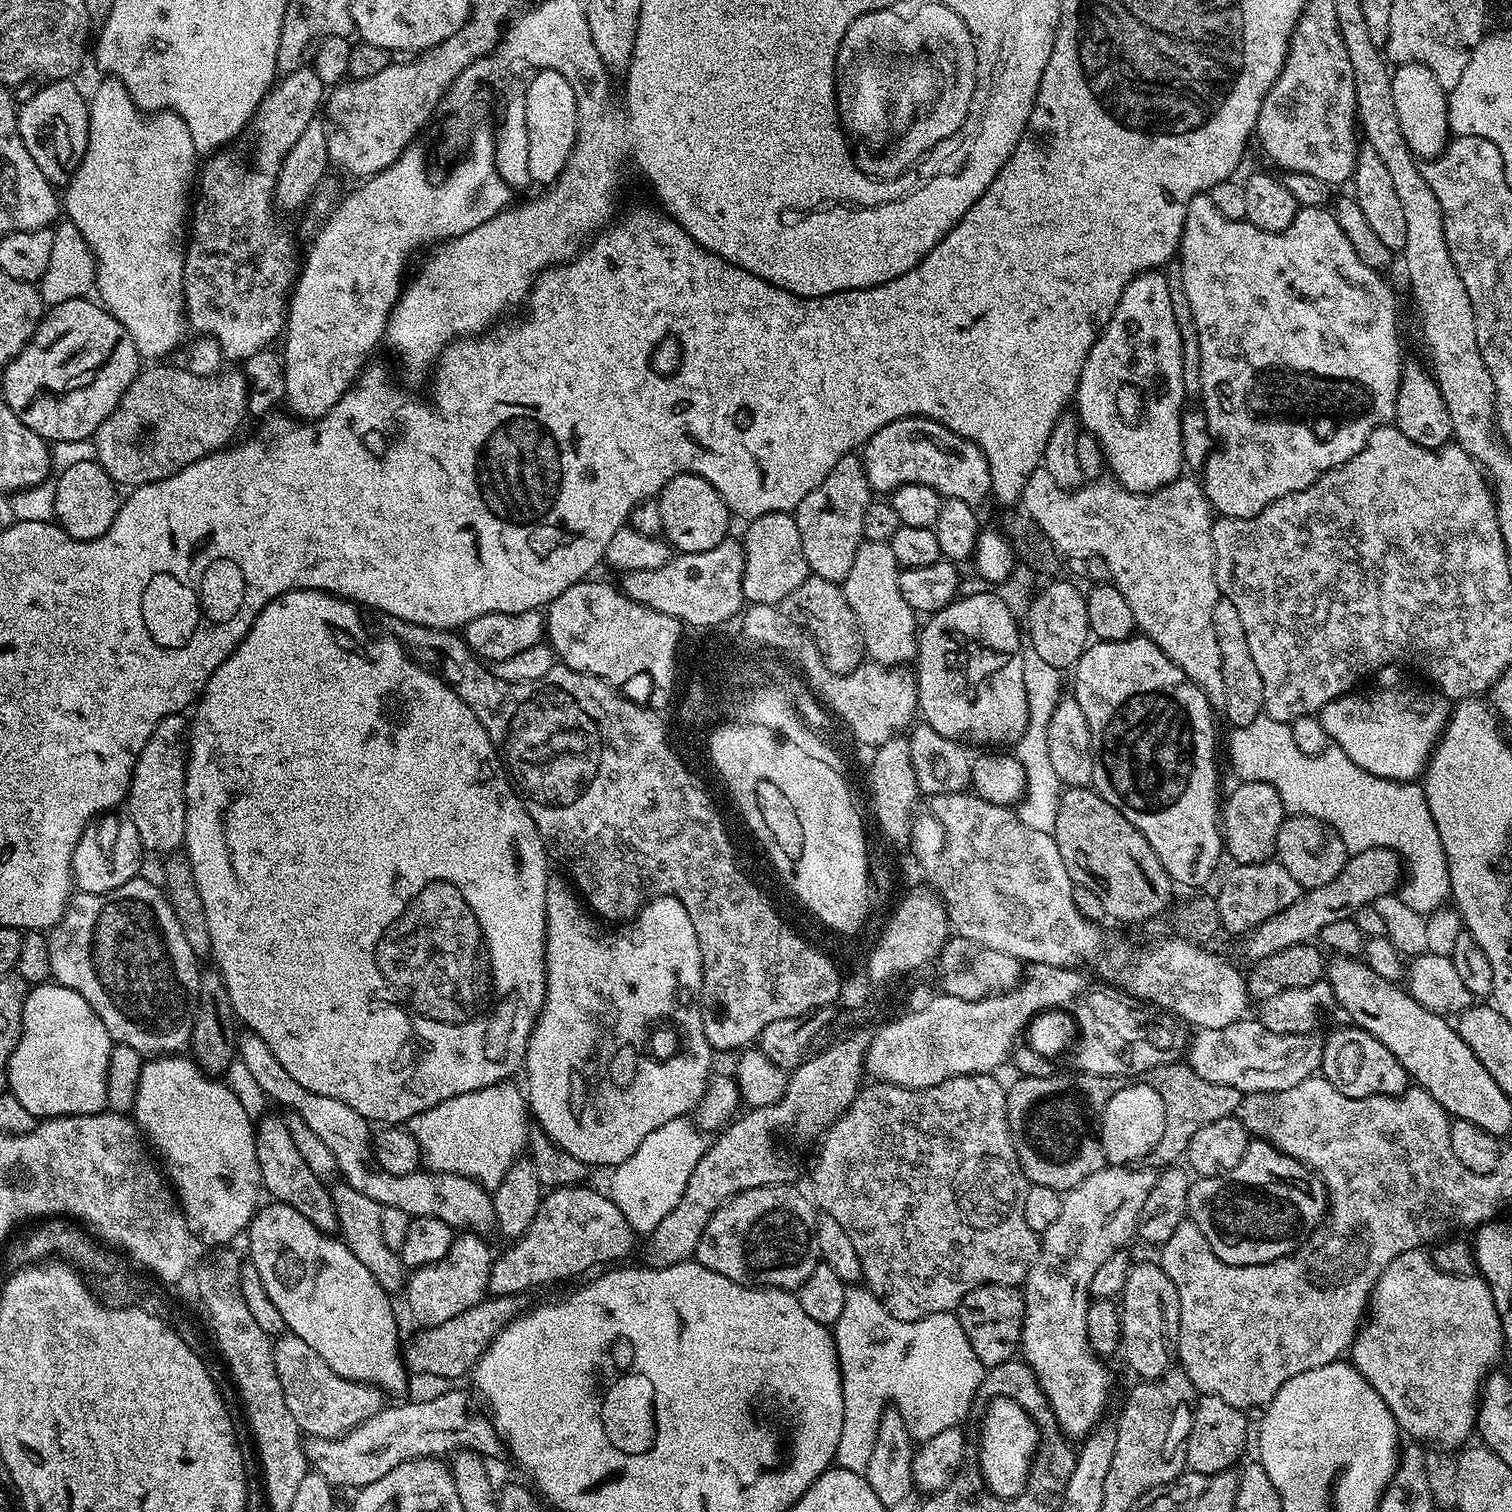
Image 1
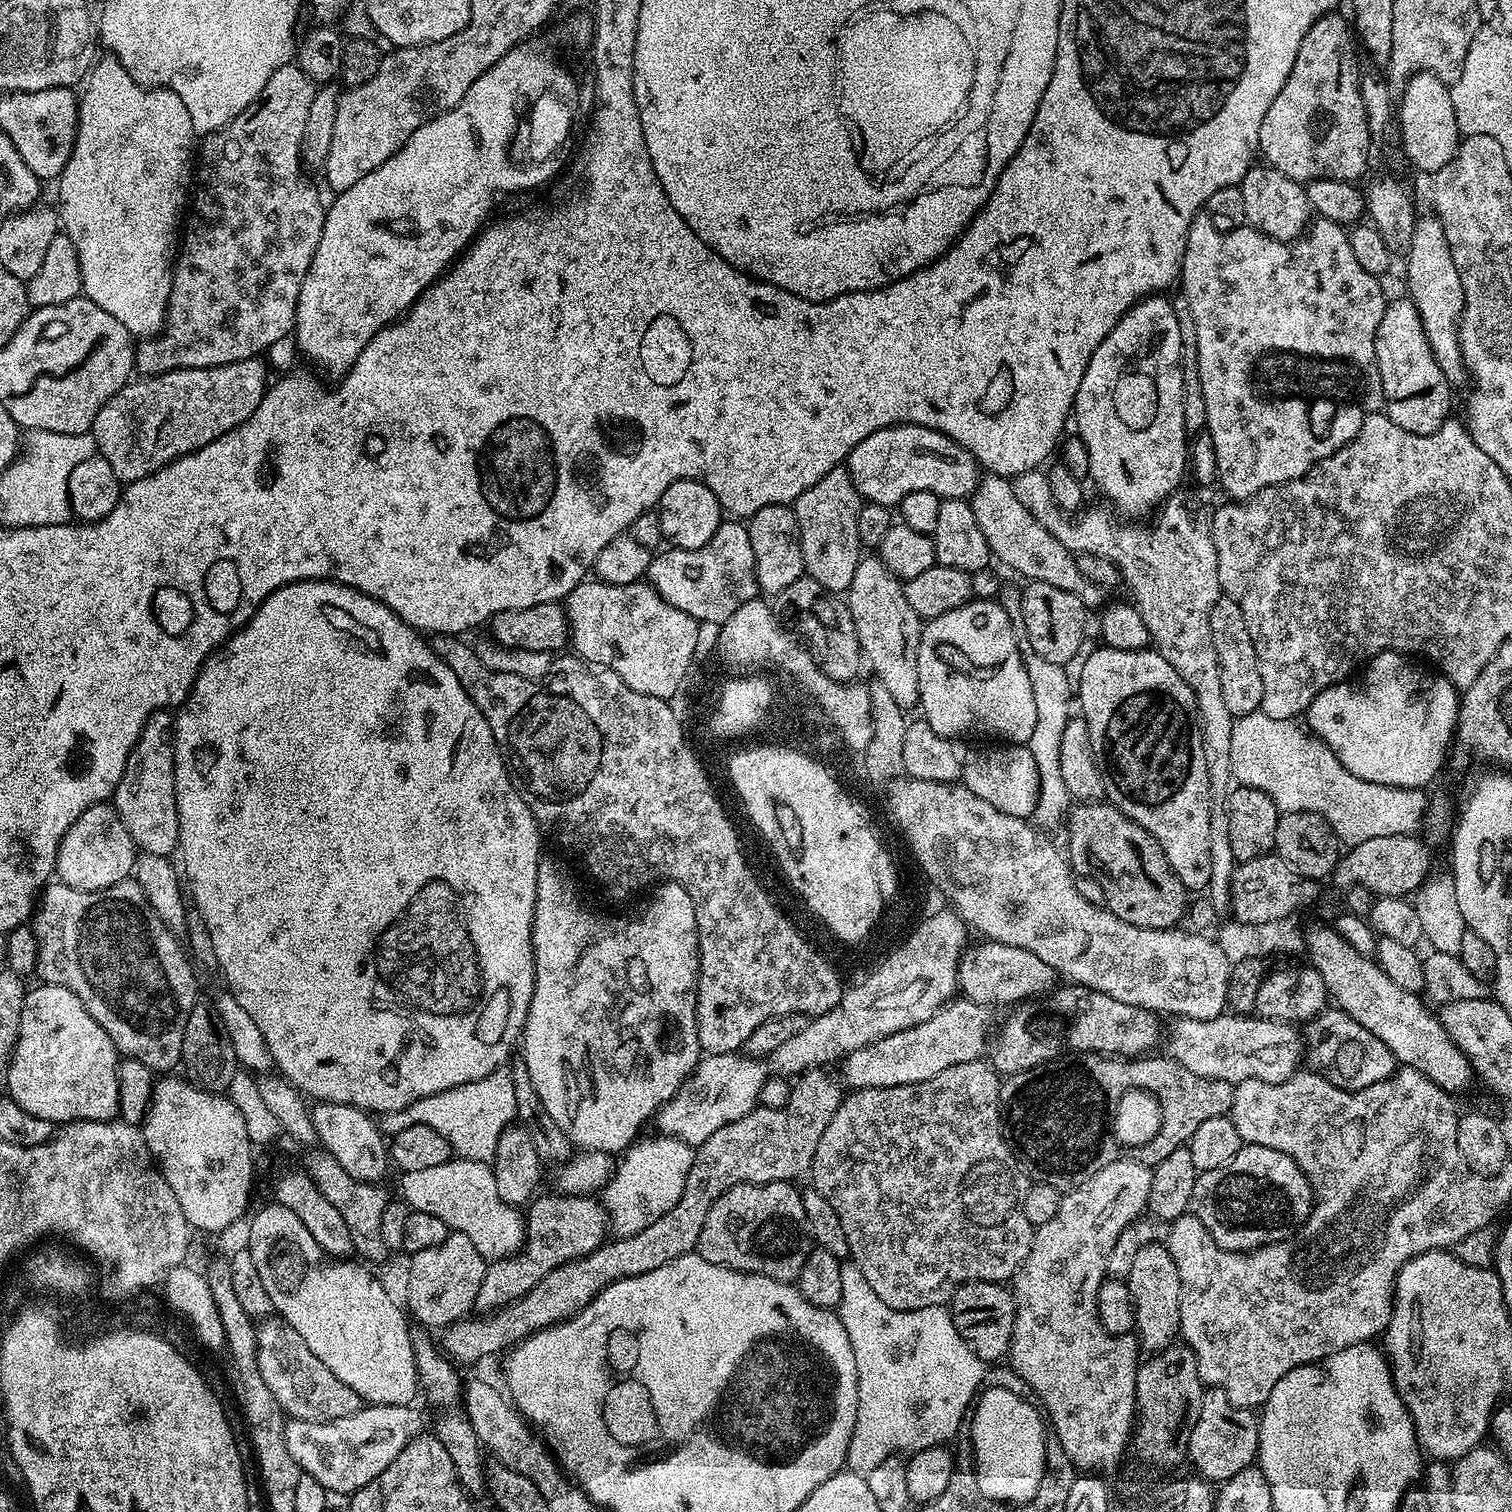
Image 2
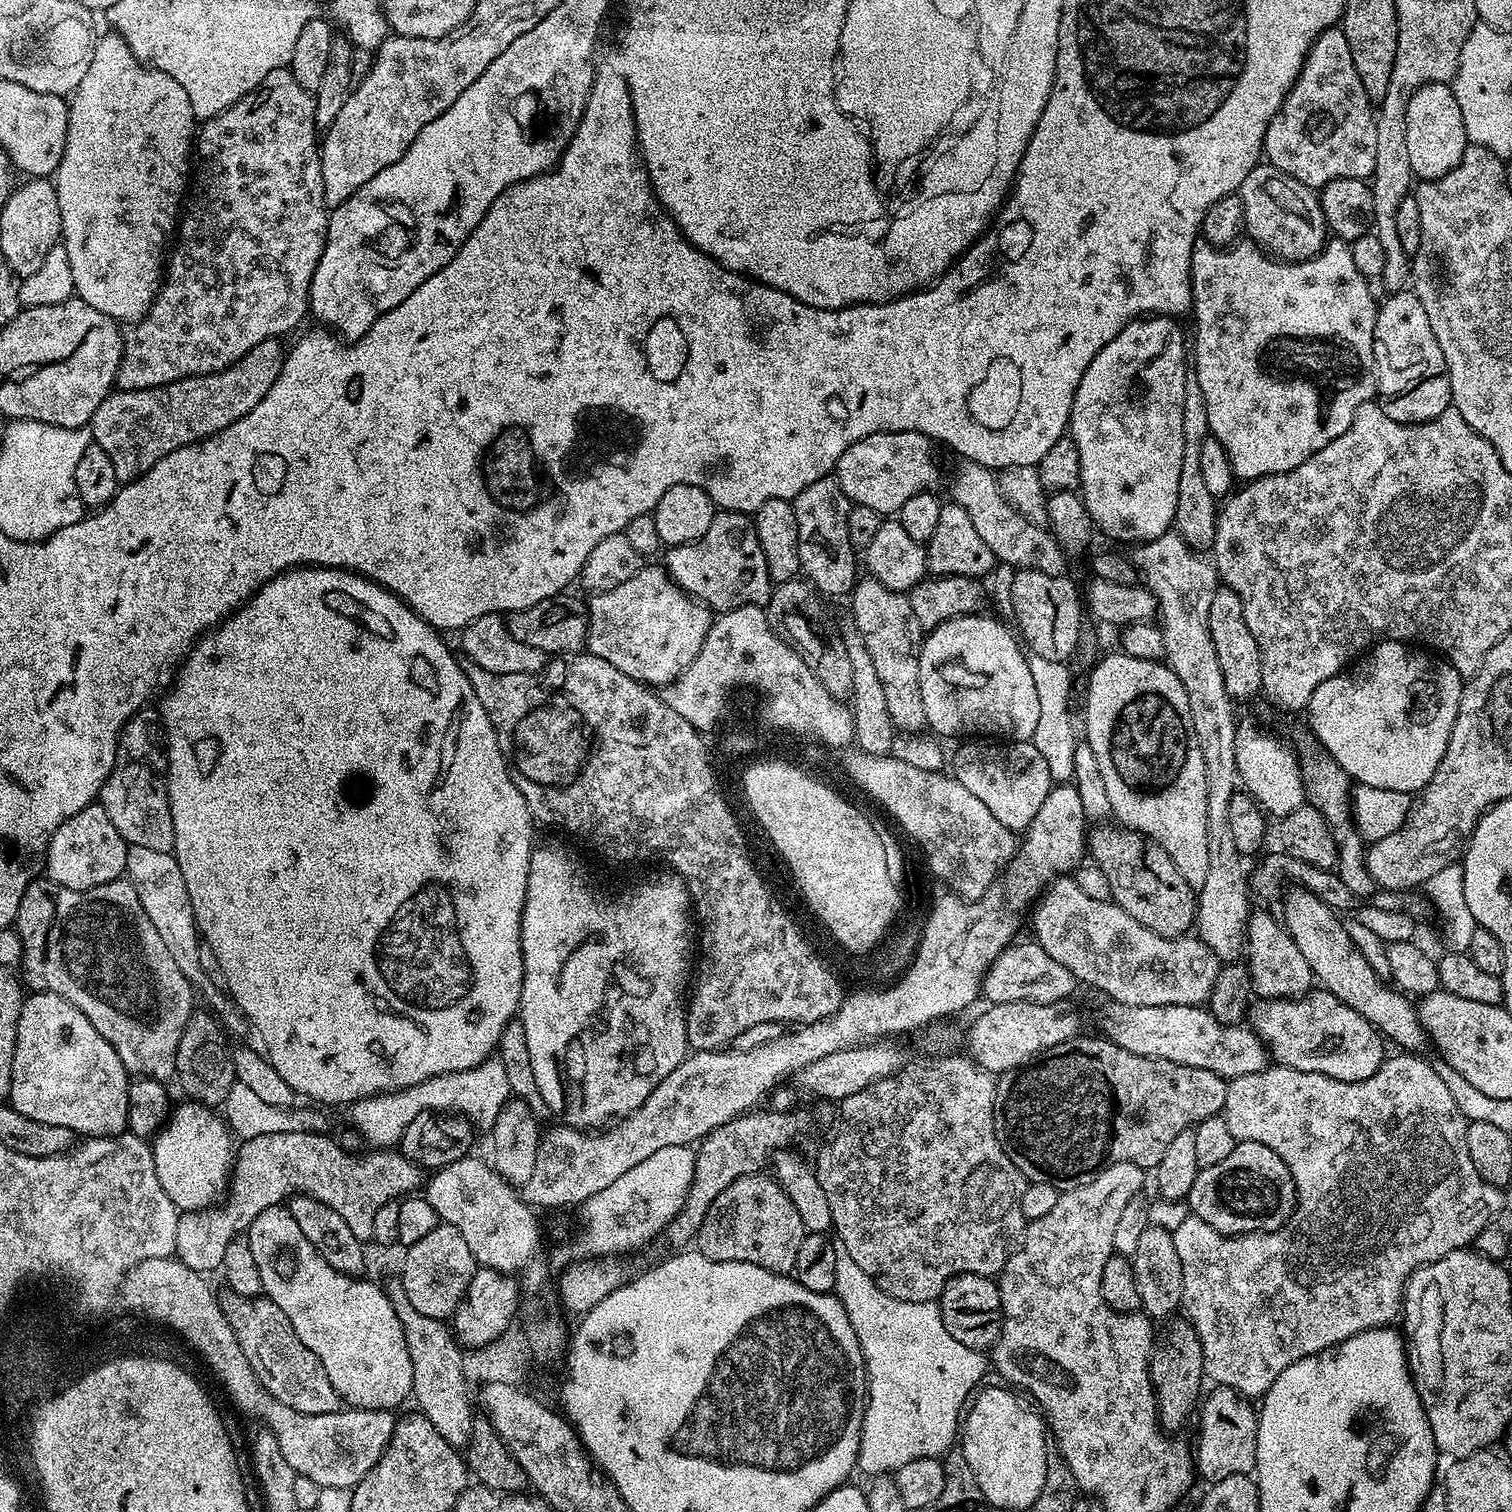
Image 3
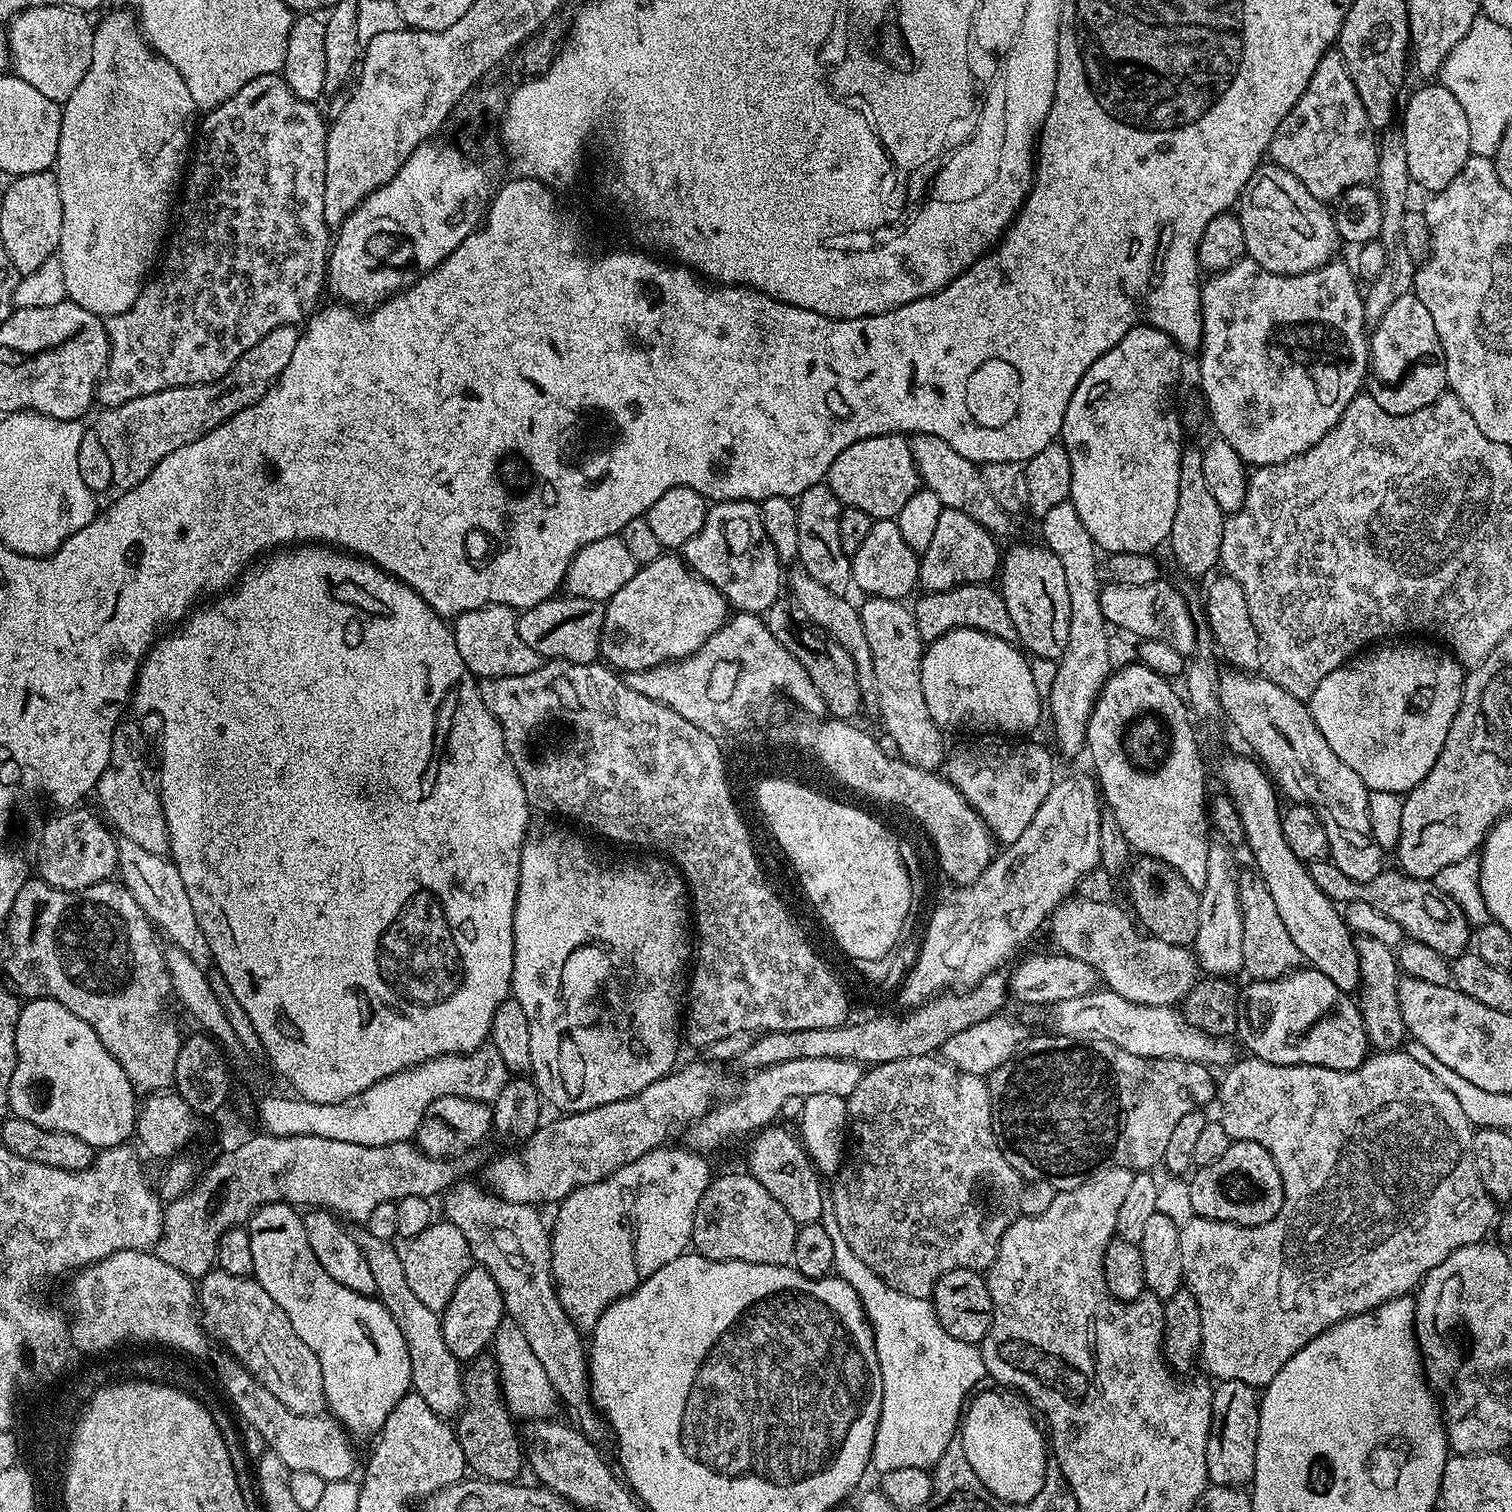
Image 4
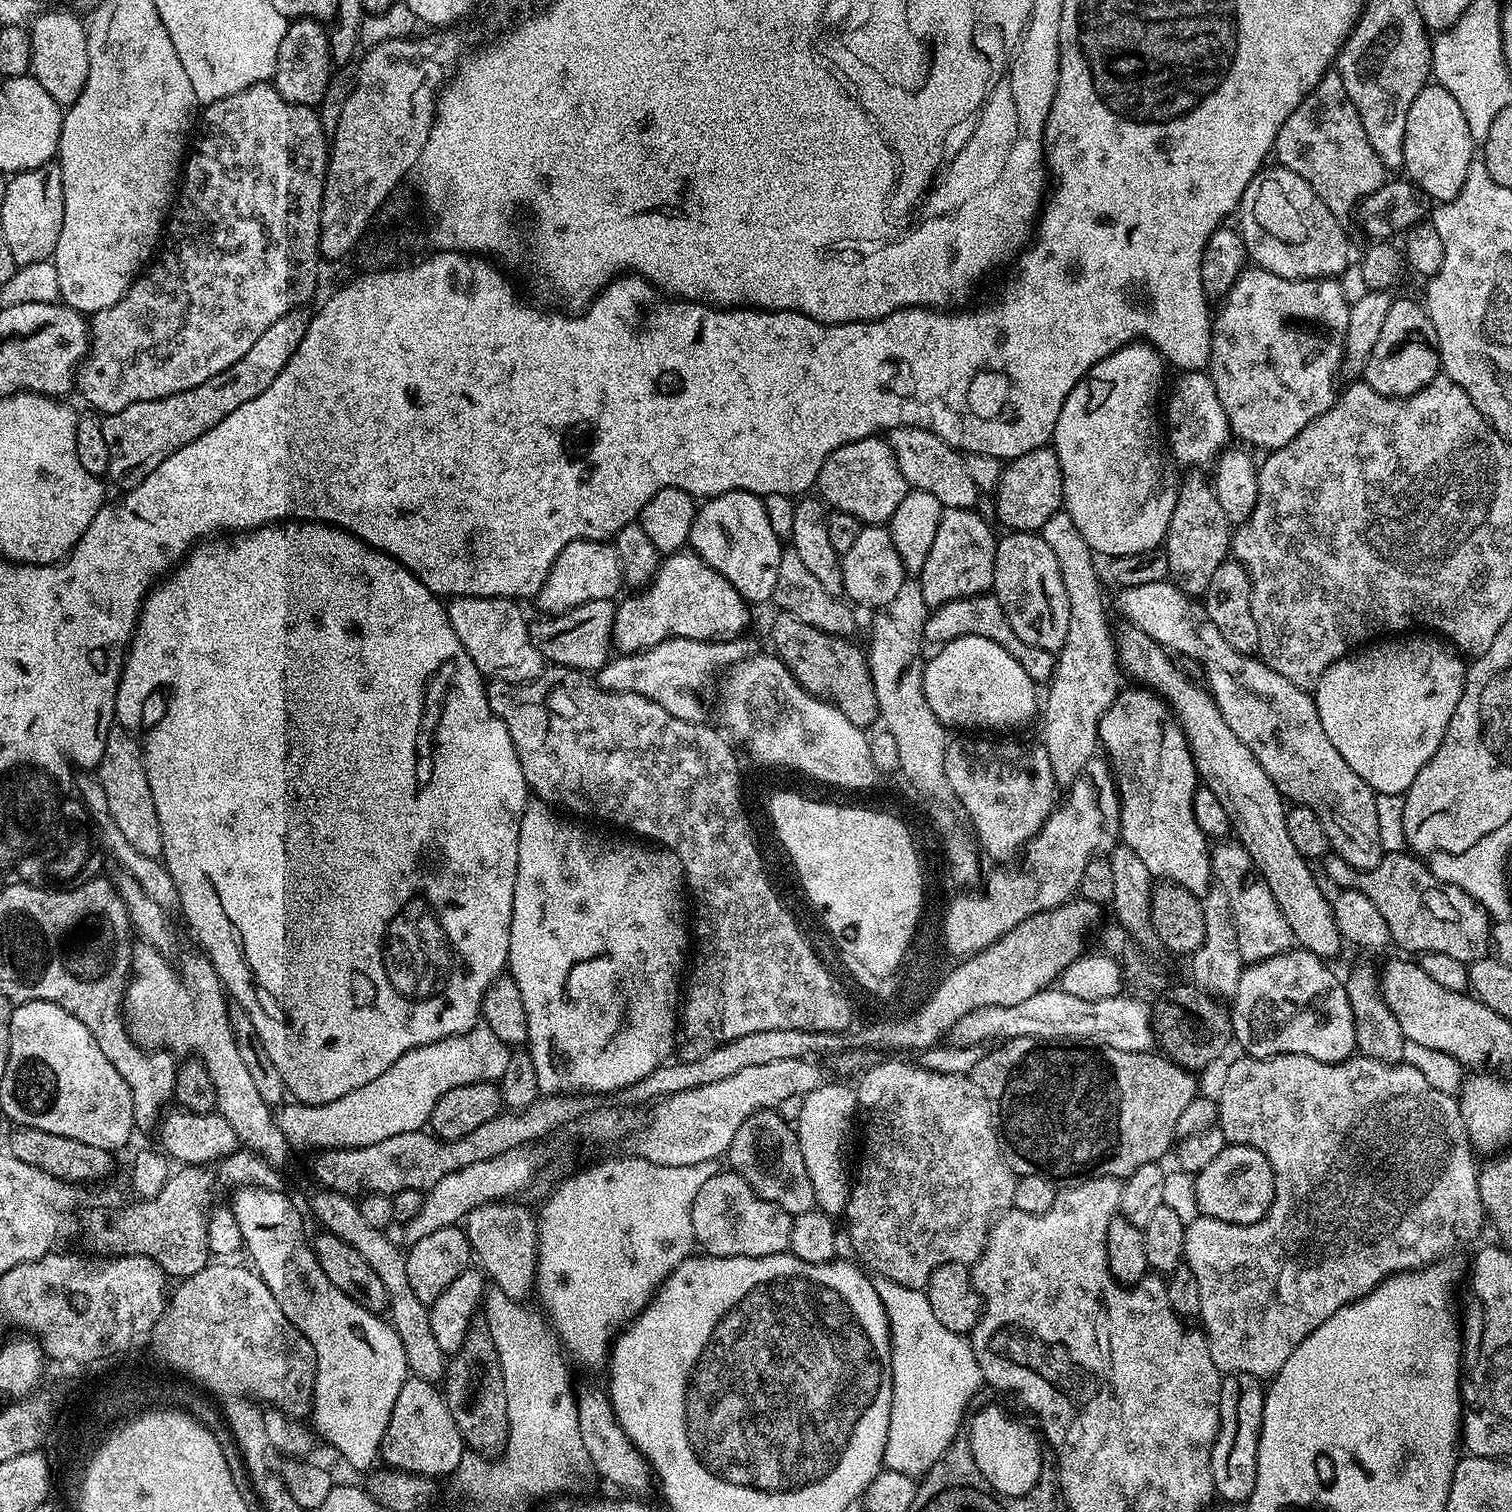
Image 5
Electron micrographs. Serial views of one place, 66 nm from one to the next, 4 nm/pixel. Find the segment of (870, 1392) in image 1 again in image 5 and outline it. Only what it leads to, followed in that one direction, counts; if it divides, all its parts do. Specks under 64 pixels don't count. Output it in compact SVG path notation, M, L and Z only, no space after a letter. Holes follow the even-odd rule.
M912 1288L912 1296L896 1296L896 1292L892 1292L892 1300L904 1308L904 1316L900 1316L896 1324L888 1324L890 1334L896 1332L896 1340L892 1343L892 1401L884 1468L890 1472L920 1478L941 1460L955 1436L961 1432L970 1412L968 1403L975 1398L976 1391L982 1388L984 1375L974 1358L971 1343L961 1333L946 1330L946 1326L934 1318L927 1291Z

